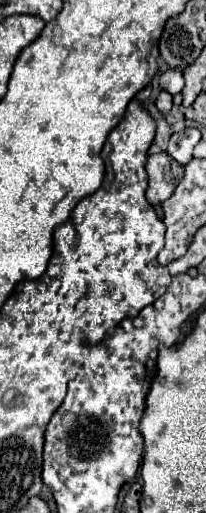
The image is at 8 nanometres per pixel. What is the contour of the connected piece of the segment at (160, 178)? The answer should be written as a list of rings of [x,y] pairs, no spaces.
[[[166,152],[150,154],[146,162],[146,172],[150,178],[146,198],[152,206],[162,204],[166,198],[170,198],[170,194],[184,176],[184,168],[174,162],[174,158],[170,158],[170,154]]]

